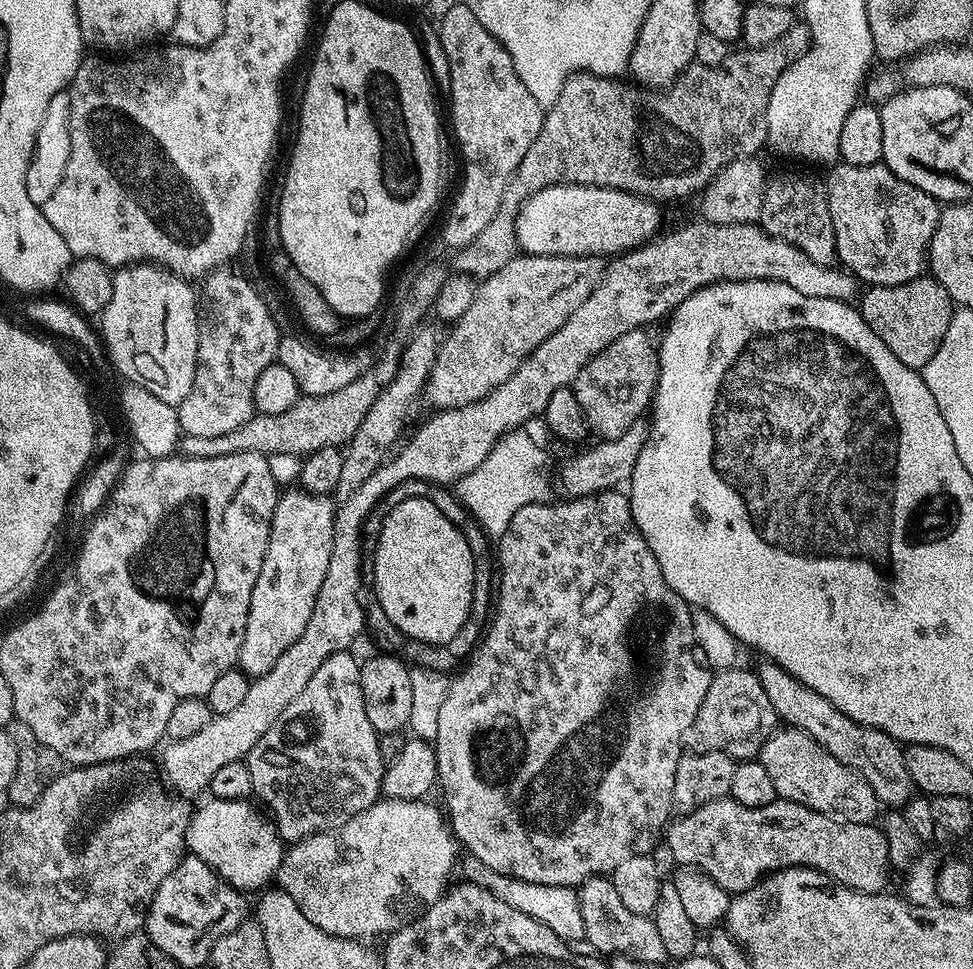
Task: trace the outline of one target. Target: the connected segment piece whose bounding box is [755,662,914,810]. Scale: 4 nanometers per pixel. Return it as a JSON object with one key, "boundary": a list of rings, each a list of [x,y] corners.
{"boundary":[[[771,662],[761,665],[761,668],[755,669],[755,674],[762,682],[762,690],[766,690],[766,698],[770,698],[770,706],[774,706],[777,717],[787,727],[810,734],[810,738],[830,750],[830,754],[834,754],[838,762],[850,766],[850,770],[866,778],[866,782],[870,782],[870,790],[874,790],[881,805],[892,810],[903,809],[914,795],[910,770],[906,770],[904,748],[882,730],[864,728],[858,722],[846,718],[846,714],[842,714],[842,710],[838,710],[834,702],[826,702],[822,694],[814,694],[814,690],[798,682],[798,678],[782,670],[782,666]]]}

